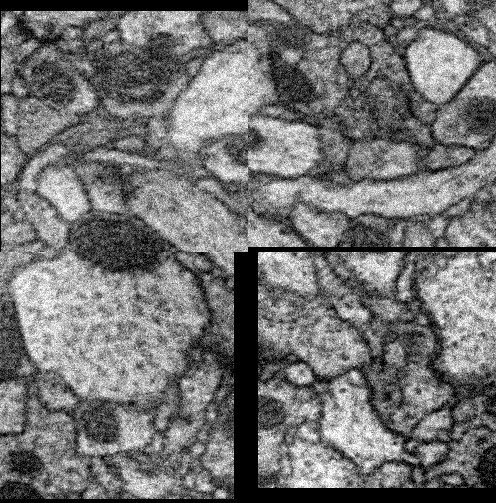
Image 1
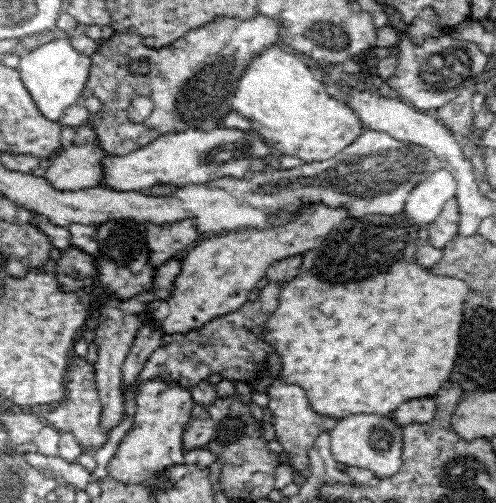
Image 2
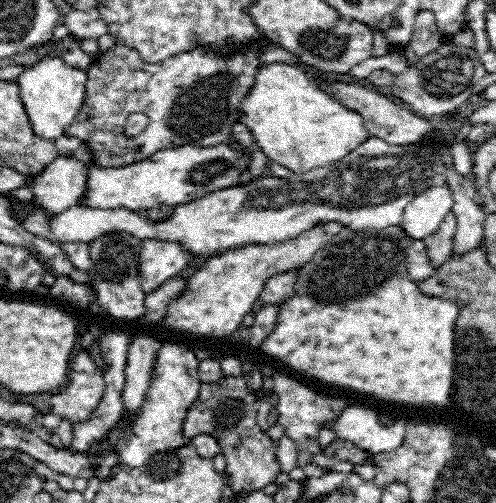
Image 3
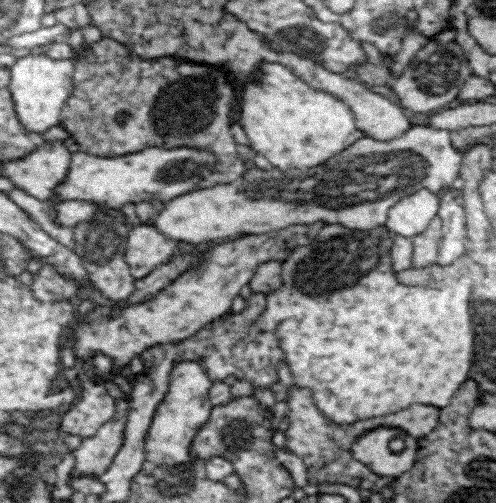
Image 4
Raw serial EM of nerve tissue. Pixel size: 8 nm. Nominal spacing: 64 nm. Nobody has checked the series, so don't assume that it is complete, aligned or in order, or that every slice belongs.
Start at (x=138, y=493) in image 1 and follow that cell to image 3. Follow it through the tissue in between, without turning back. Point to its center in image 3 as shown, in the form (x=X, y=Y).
(x=457, y=456)

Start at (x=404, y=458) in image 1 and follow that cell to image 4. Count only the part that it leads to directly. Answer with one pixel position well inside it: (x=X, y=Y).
(x=186, y=407)

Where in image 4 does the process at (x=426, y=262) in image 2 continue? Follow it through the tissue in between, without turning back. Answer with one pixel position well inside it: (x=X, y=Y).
(x=402, y=253)

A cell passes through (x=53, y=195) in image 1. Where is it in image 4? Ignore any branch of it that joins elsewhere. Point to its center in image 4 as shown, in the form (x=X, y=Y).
(x=410, y=218)

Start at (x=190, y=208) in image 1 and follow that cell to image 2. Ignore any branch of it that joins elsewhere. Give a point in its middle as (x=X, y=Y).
(x=218, y=275)

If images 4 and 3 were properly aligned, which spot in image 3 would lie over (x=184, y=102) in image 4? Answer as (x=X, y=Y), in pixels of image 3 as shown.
(x=196, y=109)

